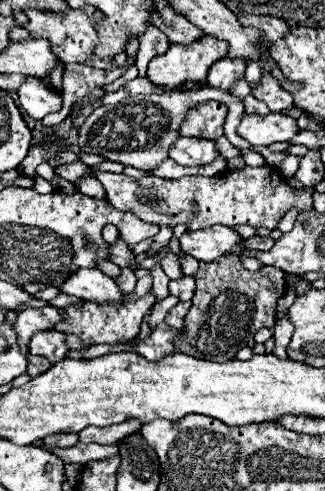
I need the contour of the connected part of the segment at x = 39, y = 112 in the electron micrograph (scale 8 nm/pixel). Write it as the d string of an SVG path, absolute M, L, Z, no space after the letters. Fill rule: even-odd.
M28 76L16 94L20 108L34 120L42 120L46 114L58 112L62 106L62 98L56 96L40 78Z

